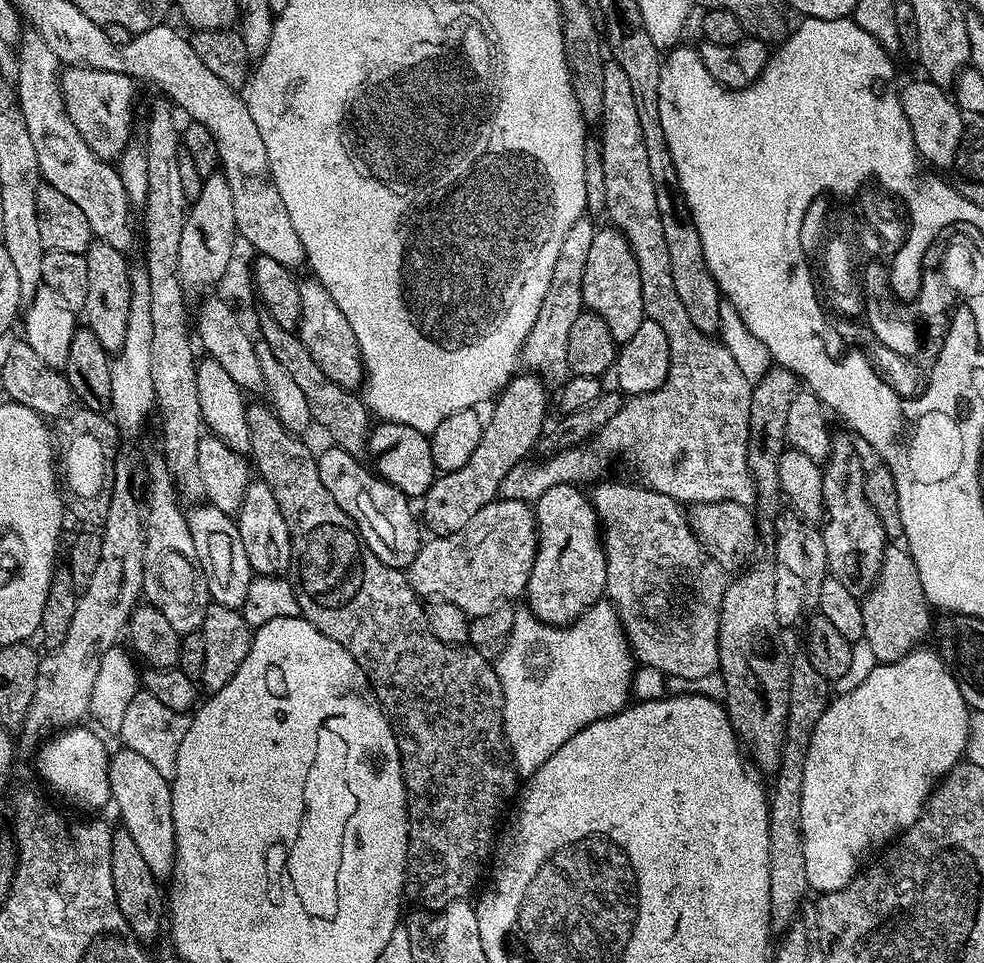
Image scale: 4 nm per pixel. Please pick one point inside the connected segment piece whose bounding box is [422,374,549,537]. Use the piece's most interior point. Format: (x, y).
(516, 423)

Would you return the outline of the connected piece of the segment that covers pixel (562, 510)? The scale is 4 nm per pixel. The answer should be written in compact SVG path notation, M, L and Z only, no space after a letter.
M575 483L550 486L534 502L536 513L536 557L530 570L526 589L527 607L544 624L567 626L573 624L583 612L601 603L608 583L606 582L606 558L602 543L602 529L592 501L579 492Z

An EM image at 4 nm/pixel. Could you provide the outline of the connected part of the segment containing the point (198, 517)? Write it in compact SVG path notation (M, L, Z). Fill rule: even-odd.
M207 502L193 504L196 505L186 512L188 529L190 538L194 538L196 563L208 583L208 595L217 604L239 609L241 598L246 594L254 575L246 558L246 550L242 547L242 534L238 534L238 526L229 513L218 510Z

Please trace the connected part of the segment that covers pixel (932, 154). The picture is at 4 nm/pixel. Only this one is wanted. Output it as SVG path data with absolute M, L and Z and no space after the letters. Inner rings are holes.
M919 78L904 85L899 89L900 102L902 104L903 113L906 114L907 120L911 128L911 136L914 138L915 148L921 159L938 168L949 168L955 163L957 151L960 148L962 134L964 133L965 117L955 101L948 95L941 85L938 85L927 78Z

